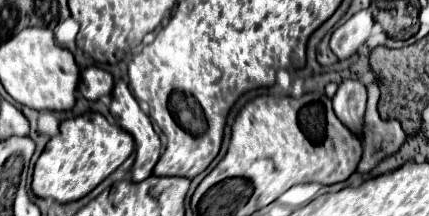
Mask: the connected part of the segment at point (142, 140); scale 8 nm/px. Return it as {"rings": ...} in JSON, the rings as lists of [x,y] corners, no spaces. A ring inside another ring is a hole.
{"rings":[[[122,80],[116,82],[116,86],[114,86],[112,102],[110,102],[110,114],[116,118],[116,124],[120,128],[124,128],[126,132],[132,134],[132,138],[136,142],[136,160],[134,160],[134,166],[132,166],[132,180],[134,182],[146,180],[152,174],[152,168],[156,166],[156,162],[160,158],[160,138],[158,138],[158,134],[152,128],[152,120],[140,110],[138,100],[132,96],[128,84],[124,84]]]}

